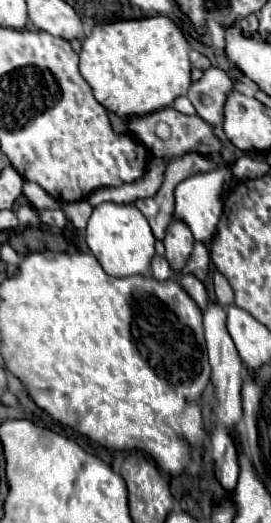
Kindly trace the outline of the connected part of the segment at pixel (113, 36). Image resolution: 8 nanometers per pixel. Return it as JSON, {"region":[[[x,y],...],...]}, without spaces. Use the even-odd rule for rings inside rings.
{"region":[[[170,17],[124,19],[96,25],[92,35],[82,41],[80,73],[92,87],[96,99],[124,119],[124,115],[144,115],[164,109],[176,97],[188,93],[192,85],[188,53],[188,39]]]}

